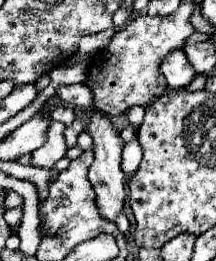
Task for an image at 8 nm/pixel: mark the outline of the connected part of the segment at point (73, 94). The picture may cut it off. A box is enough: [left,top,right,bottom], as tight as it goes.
[57,85,93,109]

